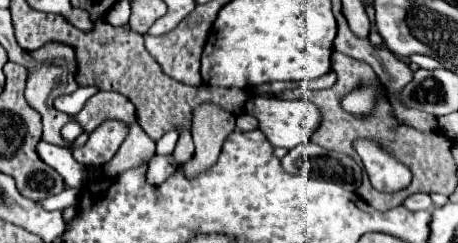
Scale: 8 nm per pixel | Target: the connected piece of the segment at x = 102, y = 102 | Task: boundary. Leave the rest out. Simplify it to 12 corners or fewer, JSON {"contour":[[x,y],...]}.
{"contour":[[99,91],[75,121],[93,131],[101,121],[131,123],[134,105],[121,93]]}

